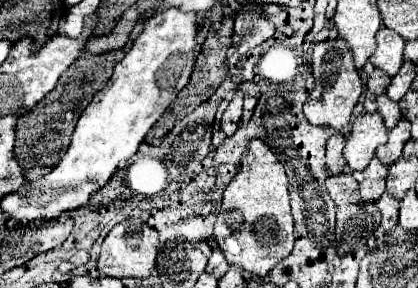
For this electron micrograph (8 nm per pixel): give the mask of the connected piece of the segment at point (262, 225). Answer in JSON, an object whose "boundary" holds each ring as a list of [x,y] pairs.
{"boundary":[[[252,139],[242,157],[238,175],[226,185],[218,221],[214,225],[214,241],[222,249],[226,261],[244,269],[244,263],[278,263],[292,253],[294,231],[290,213],[288,177],[276,155],[260,139]]]}

